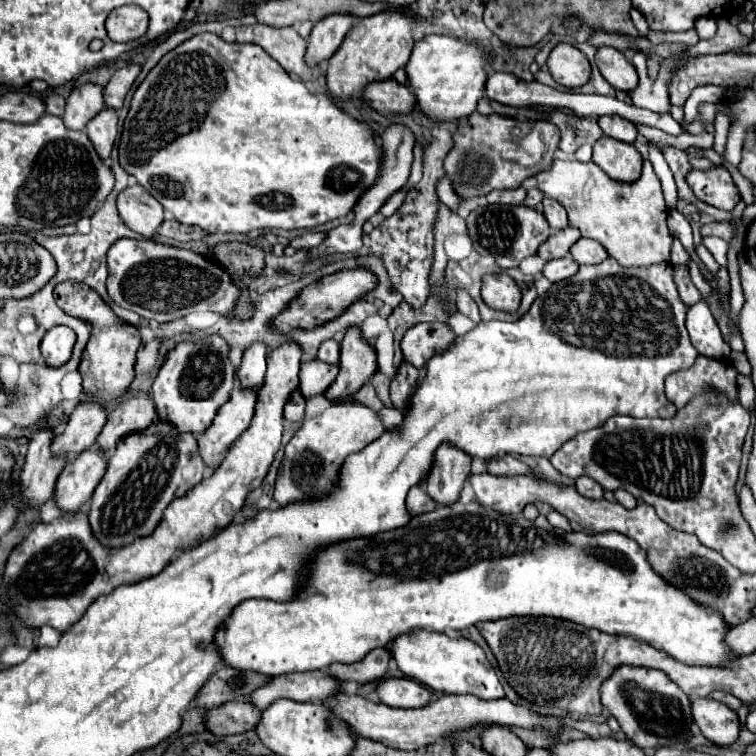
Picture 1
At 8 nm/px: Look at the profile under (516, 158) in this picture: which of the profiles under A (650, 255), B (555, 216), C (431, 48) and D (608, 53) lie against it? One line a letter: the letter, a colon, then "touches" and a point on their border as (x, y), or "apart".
A: touches (547, 168)
B: apart
C: touches (466, 117)
D: apart

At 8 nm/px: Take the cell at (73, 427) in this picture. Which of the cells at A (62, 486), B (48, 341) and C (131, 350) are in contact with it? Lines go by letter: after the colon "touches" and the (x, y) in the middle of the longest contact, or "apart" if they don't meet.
A: touches (80, 453)
B: apart
C: touches (97, 401)

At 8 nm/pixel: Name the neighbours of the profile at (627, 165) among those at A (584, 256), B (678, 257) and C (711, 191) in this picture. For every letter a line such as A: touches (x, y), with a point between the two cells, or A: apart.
A: apart
B: apart
C: apart

